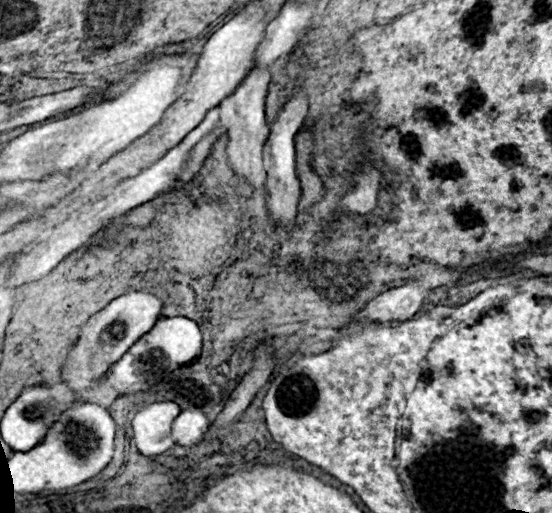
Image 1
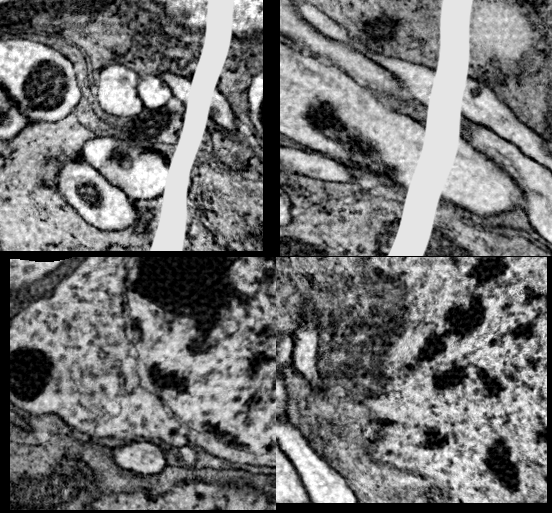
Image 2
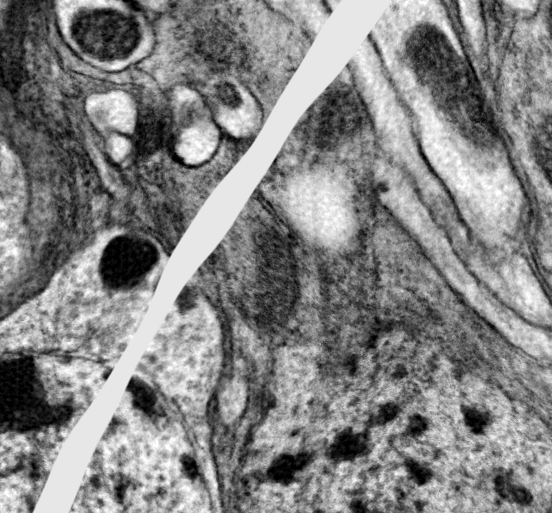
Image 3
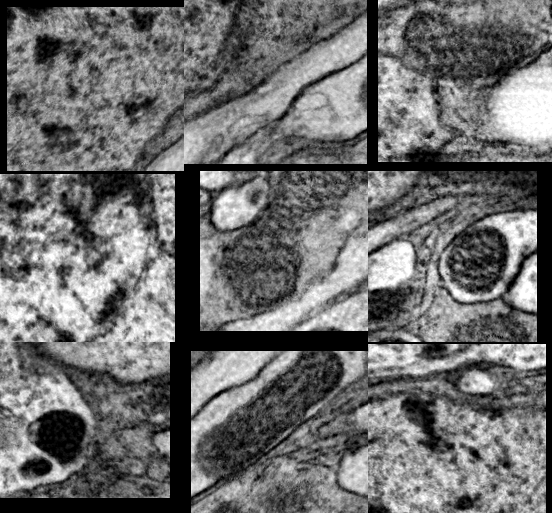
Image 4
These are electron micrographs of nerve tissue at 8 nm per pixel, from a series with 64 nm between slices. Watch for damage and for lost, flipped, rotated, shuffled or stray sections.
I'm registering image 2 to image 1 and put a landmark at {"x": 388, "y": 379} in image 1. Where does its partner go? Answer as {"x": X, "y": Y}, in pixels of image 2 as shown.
{"x": 119, "y": 379}

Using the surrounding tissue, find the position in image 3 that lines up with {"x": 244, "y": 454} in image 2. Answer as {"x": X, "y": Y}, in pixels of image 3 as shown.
{"x": 213, "y": 499}

